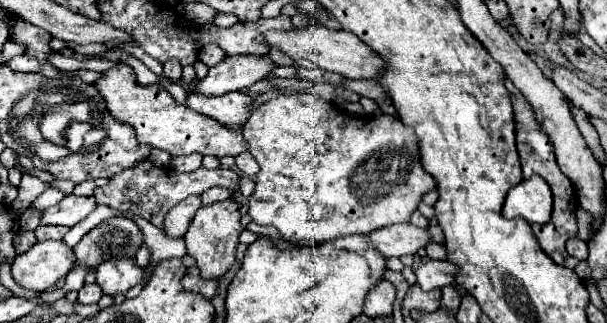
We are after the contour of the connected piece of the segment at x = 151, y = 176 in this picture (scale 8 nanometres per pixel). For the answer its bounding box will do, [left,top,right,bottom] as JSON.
[96,159,244,229]

